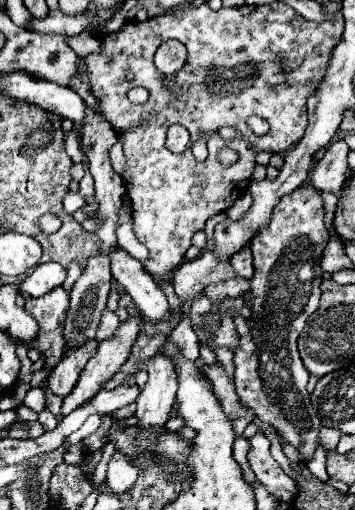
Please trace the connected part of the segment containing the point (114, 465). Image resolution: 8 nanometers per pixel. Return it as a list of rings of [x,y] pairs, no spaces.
[[[117,450],[107,468],[107,486],[113,490],[113,494],[121,494],[133,488],[137,476],[139,476],[139,468],[123,452]]]

